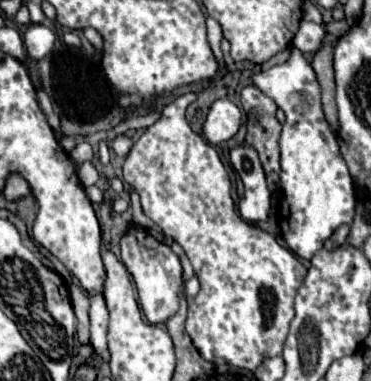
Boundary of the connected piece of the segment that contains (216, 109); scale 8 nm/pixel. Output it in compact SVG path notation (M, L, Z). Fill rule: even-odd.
M215 100L203 122L203 138L209 144L221 144L237 134L241 126L241 110L229 100Z

